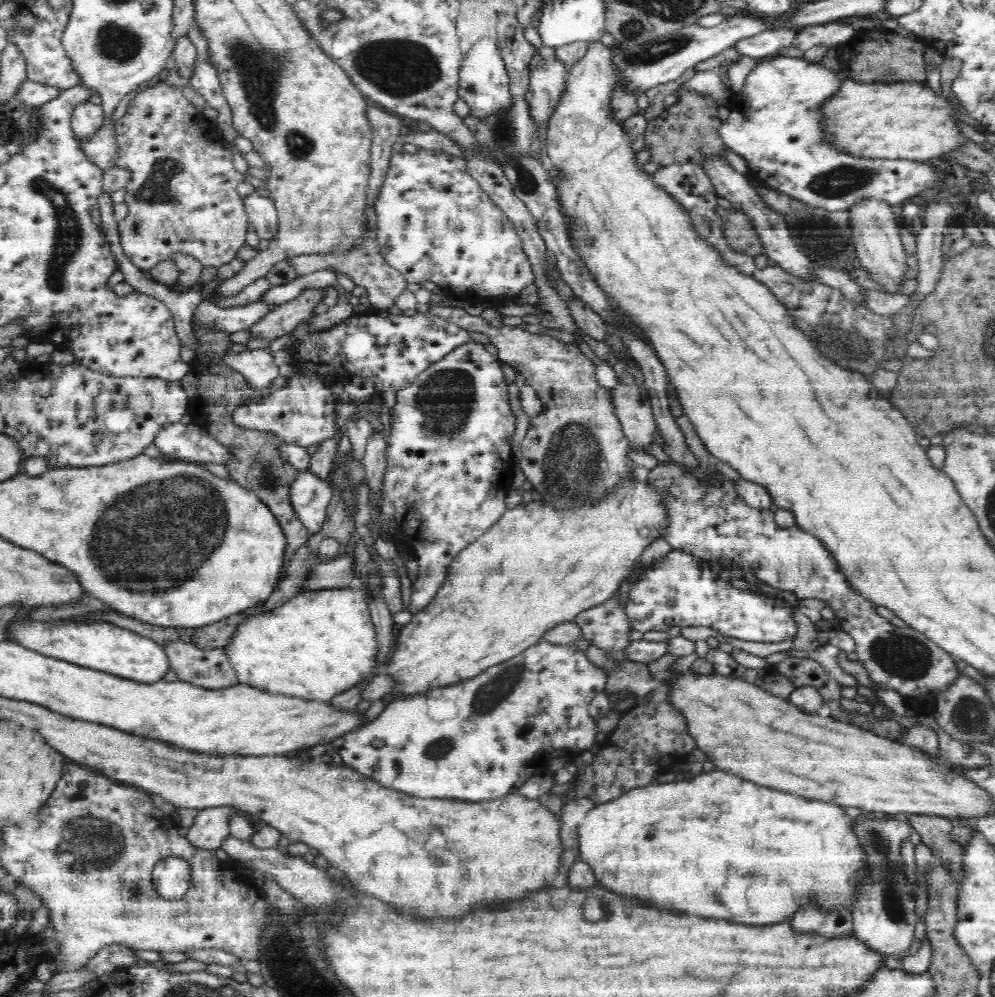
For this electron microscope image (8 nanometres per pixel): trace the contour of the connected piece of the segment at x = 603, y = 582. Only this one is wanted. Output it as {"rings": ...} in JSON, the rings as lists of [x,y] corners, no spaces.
{"rings":[[[635,475],[618,483],[610,494],[606,494],[602,500],[596,501],[596,504],[590,504],[590,506],[580,506],[580,508],[574,508],[574,510],[568,508],[568,510],[562,512],[562,510],[554,510],[548,504],[531,501],[526,505],[521,502],[514,508],[506,509],[504,514],[485,534],[480,536],[479,540],[476,540],[476,543],[470,544],[456,556],[448,567],[447,579],[444,580],[443,586],[440,587],[436,596],[432,598],[431,603],[426,608],[423,608],[422,611],[413,615],[410,622],[402,627],[397,634],[394,652],[391,654],[388,662],[378,668],[378,674],[388,675],[388,677],[396,679],[396,682],[394,682],[396,683],[396,688],[392,688],[388,692],[388,696],[392,700],[392,698],[398,697],[398,694],[406,696],[408,692],[428,692],[428,688],[440,688],[440,684],[456,684],[458,680],[468,680],[468,676],[476,676],[476,672],[482,672],[495,664],[517,657],[521,652],[538,643],[546,630],[550,630],[558,624],[575,620],[576,616],[581,612],[598,607],[604,600],[610,599],[617,591],[621,590],[622,580],[634,570],[634,564],[638,562],[640,554],[654,540],[662,538],[666,526],[668,526],[666,501],[658,493],[656,486],[652,485],[650,481],[640,480]]]}

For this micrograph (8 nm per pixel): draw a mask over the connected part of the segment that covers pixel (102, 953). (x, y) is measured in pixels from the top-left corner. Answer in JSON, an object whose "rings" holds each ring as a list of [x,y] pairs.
{"rings":[[[122,943],[108,944],[99,950],[99,954],[91,959],[90,962],[84,964],[80,969],[88,969],[94,971],[97,978],[102,974],[116,972],[120,968],[128,968],[135,961],[140,960],[133,954],[133,949],[123,945]]]}

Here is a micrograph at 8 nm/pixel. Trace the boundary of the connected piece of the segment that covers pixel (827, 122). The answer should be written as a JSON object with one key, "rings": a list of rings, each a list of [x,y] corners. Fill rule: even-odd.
{"rings":[[[847,78],[836,90],[836,94],[826,100],[820,113],[824,119],[824,137],[838,149],[845,153],[855,154],[857,157],[876,157],[883,159],[906,159],[926,161],[948,152],[956,151],[966,146],[966,136],[960,132],[956,122],[956,110],[946,100],[942,92],[934,92],[924,84],[914,82],[861,83]]]}

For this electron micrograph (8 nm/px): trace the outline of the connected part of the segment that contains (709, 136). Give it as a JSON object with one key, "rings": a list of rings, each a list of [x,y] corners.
{"rings":[[[683,86],[675,92],[678,100],[669,108],[665,108],[659,116],[648,122],[645,130],[645,148],[650,151],[648,160],[652,164],[669,165],[676,161],[692,161],[703,166],[707,159],[704,154],[720,154],[725,158],[726,146],[719,135],[723,123],[718,117],[719,104],[711,96],[702,96],[685,90]]]}

